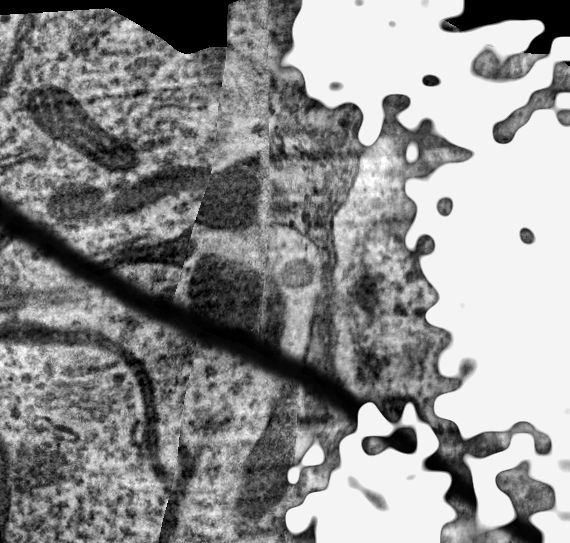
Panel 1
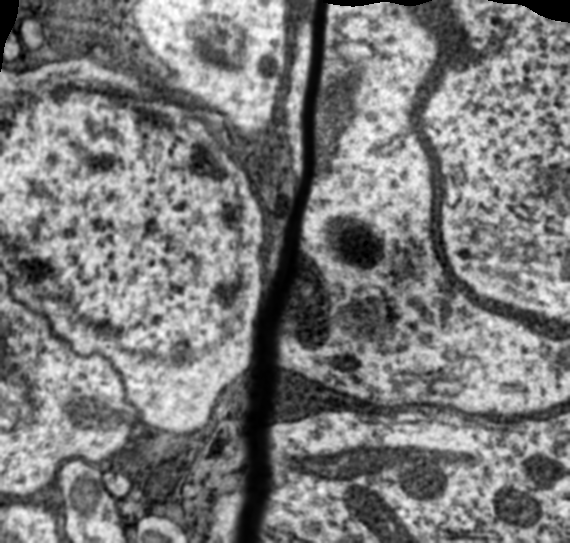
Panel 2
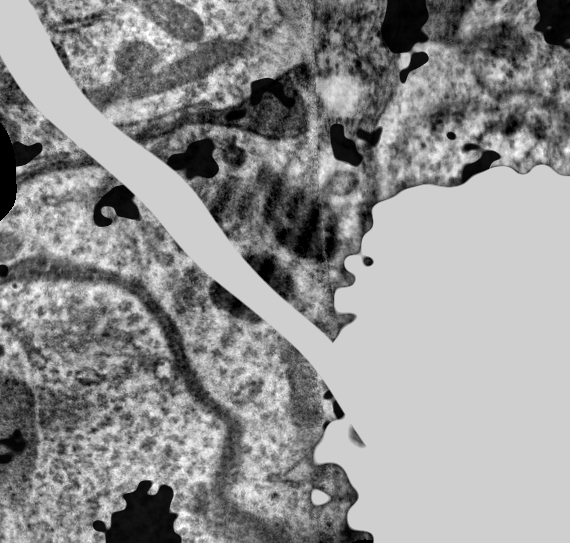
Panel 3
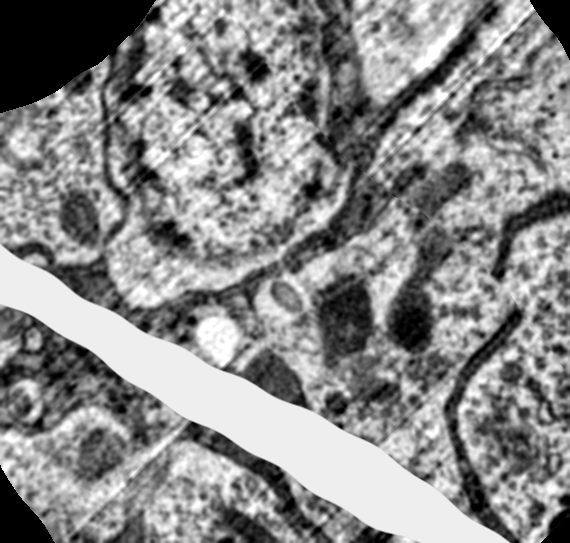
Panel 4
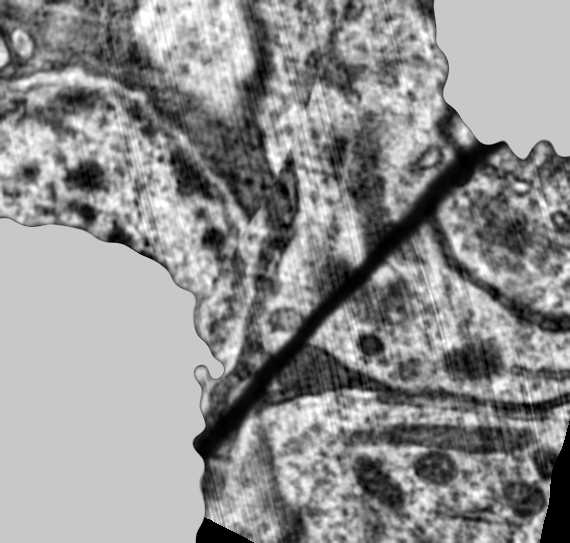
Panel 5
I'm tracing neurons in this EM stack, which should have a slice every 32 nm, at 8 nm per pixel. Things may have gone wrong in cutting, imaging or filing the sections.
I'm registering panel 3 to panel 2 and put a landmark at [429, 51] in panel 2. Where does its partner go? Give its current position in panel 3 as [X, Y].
[231, 494]

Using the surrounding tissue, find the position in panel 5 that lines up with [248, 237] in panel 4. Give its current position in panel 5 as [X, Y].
[215, 299]

